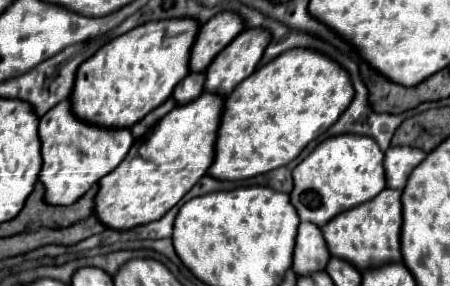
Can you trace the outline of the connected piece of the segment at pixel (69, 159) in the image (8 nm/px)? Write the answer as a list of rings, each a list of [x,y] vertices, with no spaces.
[[[70,100],[60,102],[60,106],[54,106],[44,118],[40,118],[38,136],[42,144],[42,170],[38,180],[46,190],[44,202],[52,206],[68,206],[70,202],[76,202],[102,176],[112,172],[134,144],[134,138],[126,128],[100,128],[78,120],[70,110]]]

